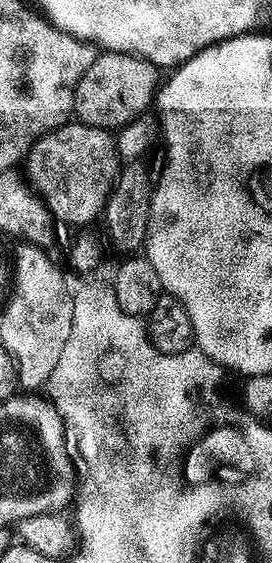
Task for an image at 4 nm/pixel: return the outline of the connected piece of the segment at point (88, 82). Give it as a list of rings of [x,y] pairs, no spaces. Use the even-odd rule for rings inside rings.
[[[103,51],[88,66],[84,78],[76,88],[74,110],[77,119],[88,126],[107,130],[117,130],[131,124],[155,103],[160,87],[160,69],[143,56],[133,56],[127,52]]]

